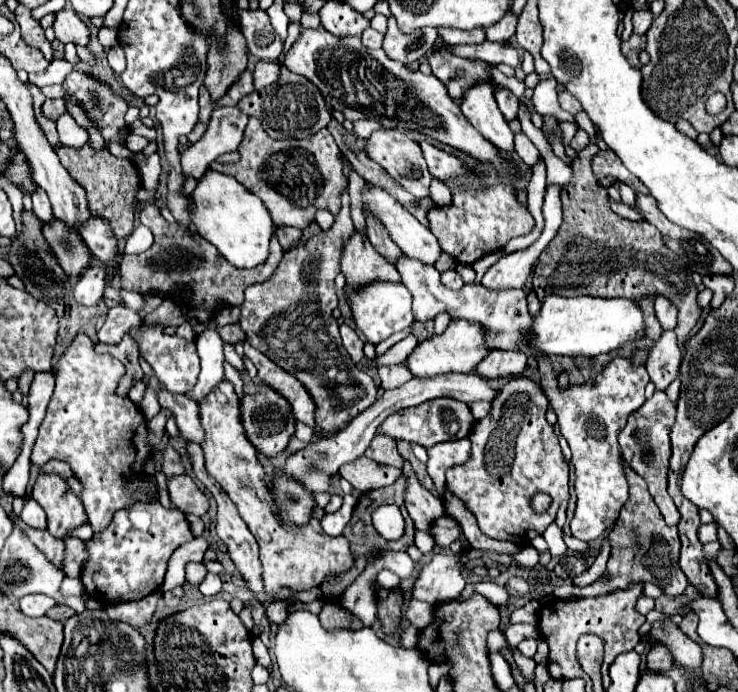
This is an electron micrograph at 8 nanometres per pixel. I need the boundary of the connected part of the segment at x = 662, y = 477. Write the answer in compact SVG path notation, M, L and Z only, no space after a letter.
M656 390L652 398L648 398L636 412L630 414L626 426L622 428L618 442L624 460L632 466L634 472L638 472L646 484L648 490L658 504L666 524L676 526L680 520L680 512L676 504L670 500L668 494L668 460L670 460L670 428L674 426L674 402L666 396L666 392Z

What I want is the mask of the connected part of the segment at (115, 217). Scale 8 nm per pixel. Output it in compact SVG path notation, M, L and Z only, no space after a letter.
M86 142L82 148L64 148L64 152L56 152L56 154L62 166L70 172L70 176L86 190L90 210L112 222L112 228L118 240L128 238L134 226L134 210L138 208L136 194L142 188L140 172L136 164L128 158L114 156L108 150L108 146L96 150L90 146L90 142Z

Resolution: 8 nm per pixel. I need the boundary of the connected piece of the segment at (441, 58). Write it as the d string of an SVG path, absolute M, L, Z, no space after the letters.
M430 54L428 64L434 76L446 86L452 98L462 98L464 92L480 80L488 80L486 62L458 58L452 54Z

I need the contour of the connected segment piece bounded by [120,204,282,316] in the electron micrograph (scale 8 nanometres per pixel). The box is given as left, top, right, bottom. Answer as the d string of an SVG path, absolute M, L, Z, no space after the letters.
M146 204L142 208L140 222L152 230L154 244L142 254L122 254L120 272L124 290L132 290L142 296L156 294L160 298L172 298L174 286L186 284L190 286L190 298L184 300L186 306L192 310L206 310L210 316L214 316L216 310L220 310L222 306L240 306L244 300L244 290L272 276L272 272L278 268L282 260L282 248L278 244L276 234L270 242L270 256L266 258L266 262L250 270L240 270L234 268L222 254L218 254L218 250L200 234L182 228L178 222L168 224L162 218L160 208L156 204Z

